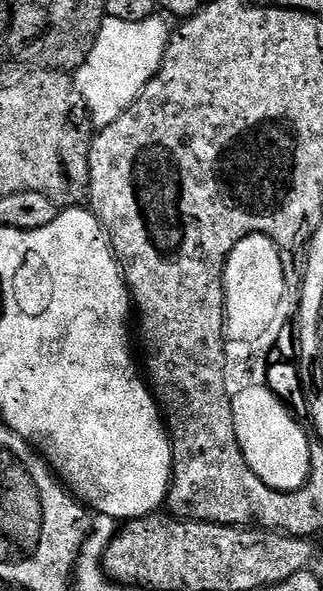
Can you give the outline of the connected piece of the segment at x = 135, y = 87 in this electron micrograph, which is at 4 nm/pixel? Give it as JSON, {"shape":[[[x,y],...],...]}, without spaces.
{"shape":[[[154,17],[147,21],[115,21],[106,18],[99,29],[95,45],[87,61],[75,73],[77,91],[85,102],[86,112],[94,128],[100,129],[119,121],[123,112],[143,93],[161,67],[169,44],[171,27]]]}

